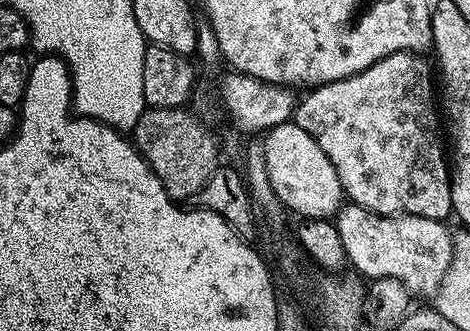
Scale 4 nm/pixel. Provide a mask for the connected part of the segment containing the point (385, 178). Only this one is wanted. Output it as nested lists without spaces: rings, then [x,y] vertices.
[[[412,51],[391,53],[357,75],[334,83],[322,83],[298,102],[295,122],[299,129],[315,137],[319,149],[323,149],[331,165],[335,165],[335,173],[339,173],[341,190],[348,202],[357,203],[376,215],[414,215],[445,221],[453,209],[451,167],[447,162],[446,144],[445,147],[441,144],[435,79],[429,76],[429,67],[421,59],[424,58]]]

